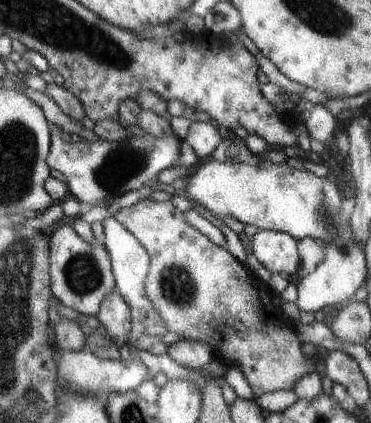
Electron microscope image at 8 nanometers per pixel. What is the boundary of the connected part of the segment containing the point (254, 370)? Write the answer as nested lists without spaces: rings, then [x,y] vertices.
[[[145,199],[121,208],[113,216],[137,238],[149,256],[145,291],[167,331],[179,335],[182,340],[207,343],[214,359],[241,372],[256,398],[279,390],[292,390],[298,377],[311,374],[313,370],[322,374],[321,362],[315,358],[313,349],[302,343],[293,321],[284,316],[281,308],[273,305],[274,294],[268,287],[239,263],[226,247],[213,244],[207,236],[186,223],[183,214],[171,201],[153,202]]]

